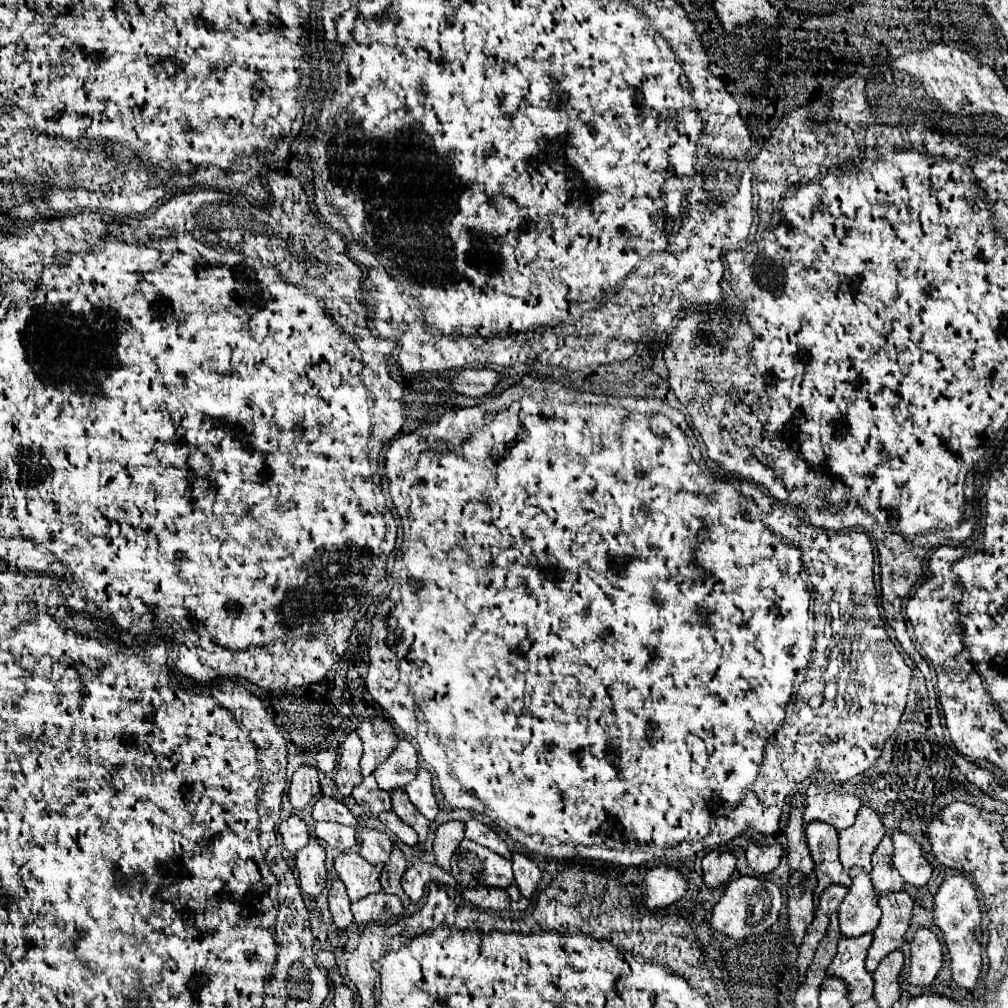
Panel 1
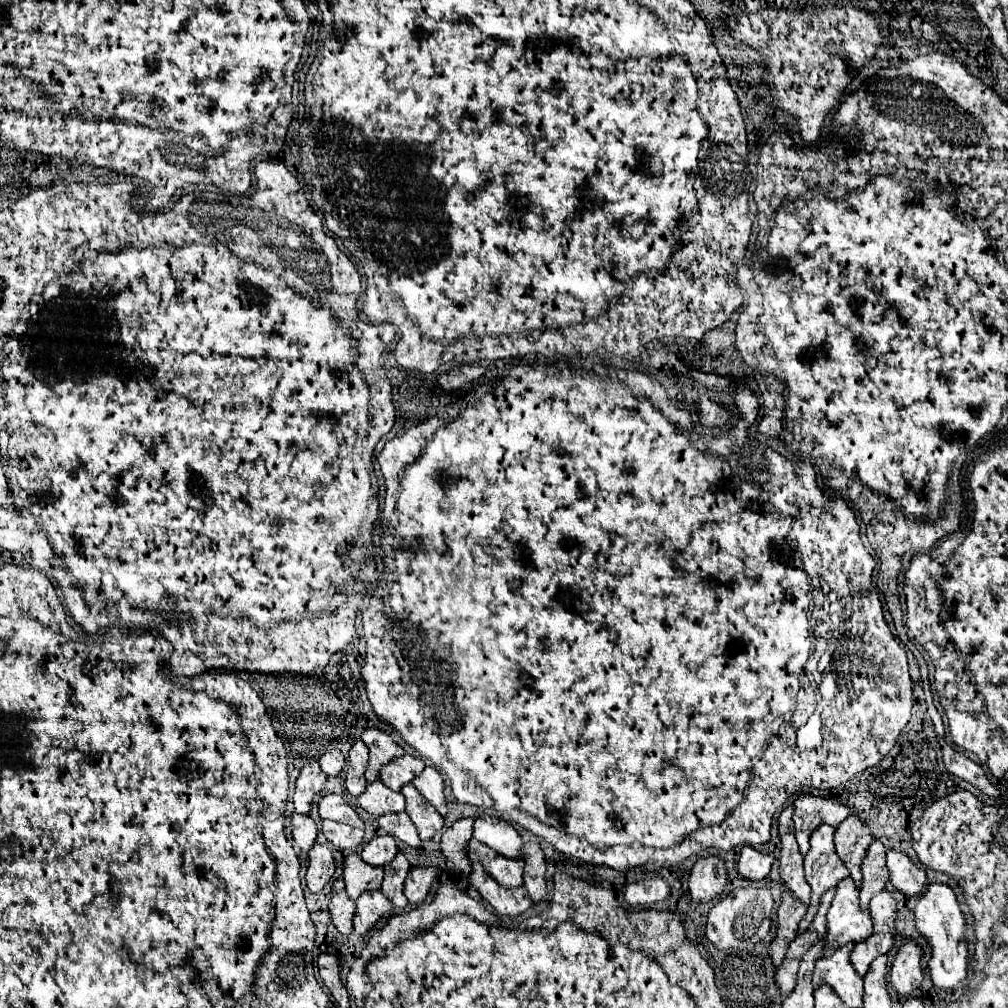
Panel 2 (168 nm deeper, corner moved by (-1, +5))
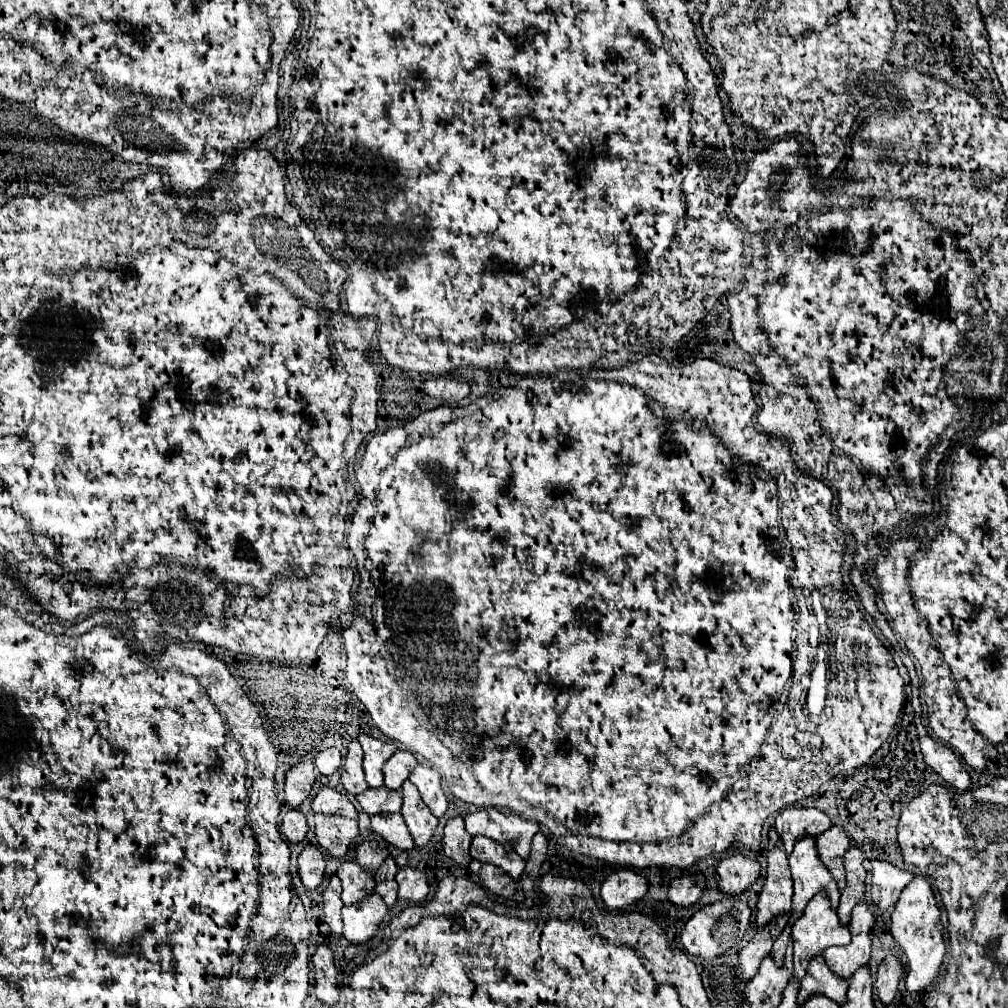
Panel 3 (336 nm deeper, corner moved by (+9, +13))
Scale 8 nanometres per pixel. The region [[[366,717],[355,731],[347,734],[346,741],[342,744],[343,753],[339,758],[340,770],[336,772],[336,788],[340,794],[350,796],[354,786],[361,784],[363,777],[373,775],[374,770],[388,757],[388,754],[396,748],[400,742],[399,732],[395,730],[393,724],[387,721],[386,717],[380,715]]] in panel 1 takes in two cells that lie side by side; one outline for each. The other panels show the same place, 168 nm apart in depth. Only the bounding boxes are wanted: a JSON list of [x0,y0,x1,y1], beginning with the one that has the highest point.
[[355,717,400,777],[336,731,363,796]]

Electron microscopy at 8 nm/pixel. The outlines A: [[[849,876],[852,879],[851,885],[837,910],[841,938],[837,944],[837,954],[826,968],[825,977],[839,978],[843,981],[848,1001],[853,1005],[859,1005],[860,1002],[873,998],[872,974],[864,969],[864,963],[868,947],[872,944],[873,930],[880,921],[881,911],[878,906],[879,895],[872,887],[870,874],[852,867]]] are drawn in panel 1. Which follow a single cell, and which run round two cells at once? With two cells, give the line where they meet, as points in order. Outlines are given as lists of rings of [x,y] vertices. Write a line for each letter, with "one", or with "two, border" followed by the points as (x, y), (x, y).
A: two, border (872, 933), (861, 933), (855, 937), (841, 937)

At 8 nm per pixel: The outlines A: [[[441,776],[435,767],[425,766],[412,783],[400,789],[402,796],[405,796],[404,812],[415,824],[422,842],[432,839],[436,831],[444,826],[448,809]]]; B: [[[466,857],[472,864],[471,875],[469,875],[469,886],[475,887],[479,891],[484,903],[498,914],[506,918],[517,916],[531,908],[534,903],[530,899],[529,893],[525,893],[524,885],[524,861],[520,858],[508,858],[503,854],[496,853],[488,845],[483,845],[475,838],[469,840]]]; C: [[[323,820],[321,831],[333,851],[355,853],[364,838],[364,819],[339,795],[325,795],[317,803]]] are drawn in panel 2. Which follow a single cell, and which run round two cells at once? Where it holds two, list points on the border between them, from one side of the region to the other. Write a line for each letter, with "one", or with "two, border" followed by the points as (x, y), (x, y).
A: two, border (412, 782), (414, 788), (443, 818)
B: two, border (472, 864), (478, 862), (506, 888), (520, 887)
C: two, border (323, 820), (328, 818), (363, 829)

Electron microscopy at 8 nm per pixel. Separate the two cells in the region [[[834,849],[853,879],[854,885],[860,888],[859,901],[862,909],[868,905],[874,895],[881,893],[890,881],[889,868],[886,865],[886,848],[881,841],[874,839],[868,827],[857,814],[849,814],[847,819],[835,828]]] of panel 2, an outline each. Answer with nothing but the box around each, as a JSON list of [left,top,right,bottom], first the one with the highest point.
[[834,814,873,888],[859,838,890,909]]

